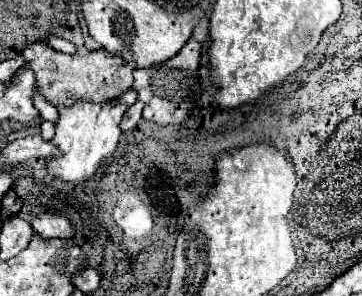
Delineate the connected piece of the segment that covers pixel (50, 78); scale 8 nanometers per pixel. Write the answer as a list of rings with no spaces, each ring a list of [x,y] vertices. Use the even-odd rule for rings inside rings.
[[[36,42],[28,46],[22,56],[28,60],[26,66],[32,66],[36,72],[36,84],[44,98],[54,106],[72,106],[78,100],[104,102],[122,96],[134,82],[134,62],[124,62],[120,54],[108,54],[106,50],[94,50],[88,54],[64,54],[54,50],[46,42]]]

